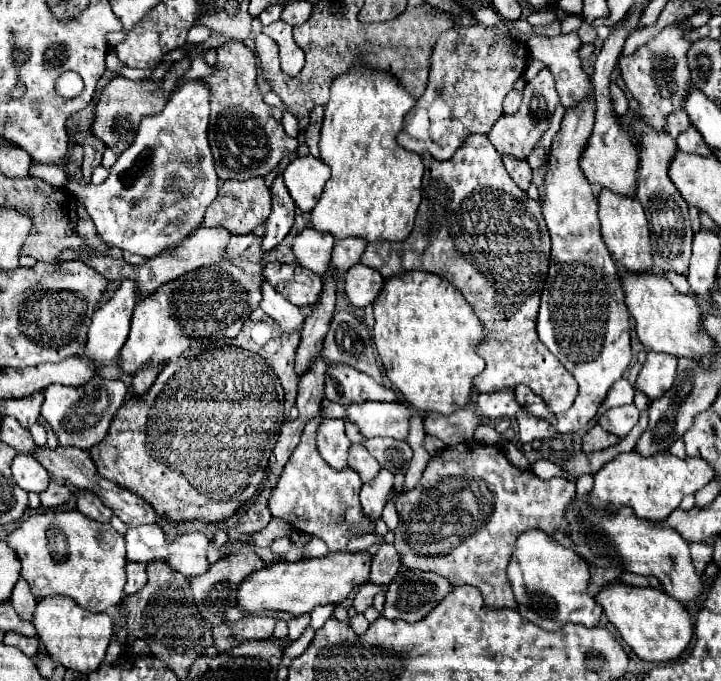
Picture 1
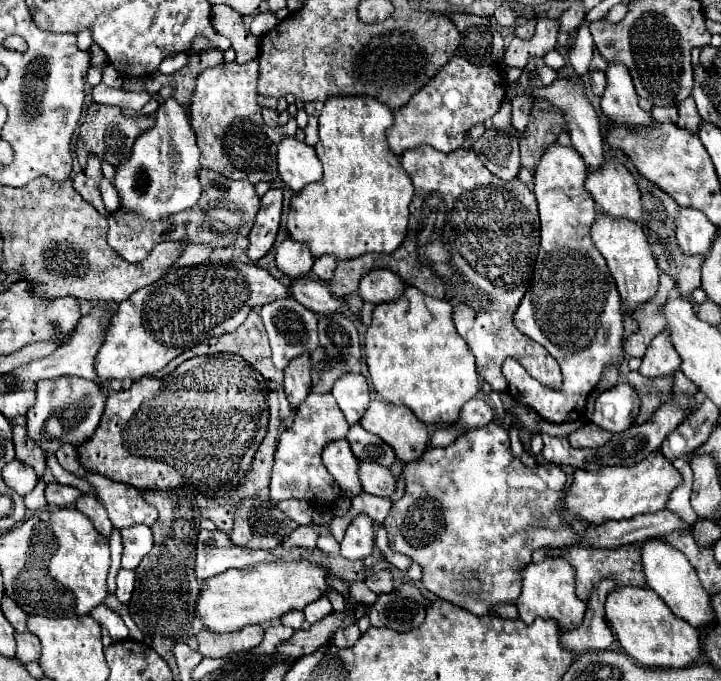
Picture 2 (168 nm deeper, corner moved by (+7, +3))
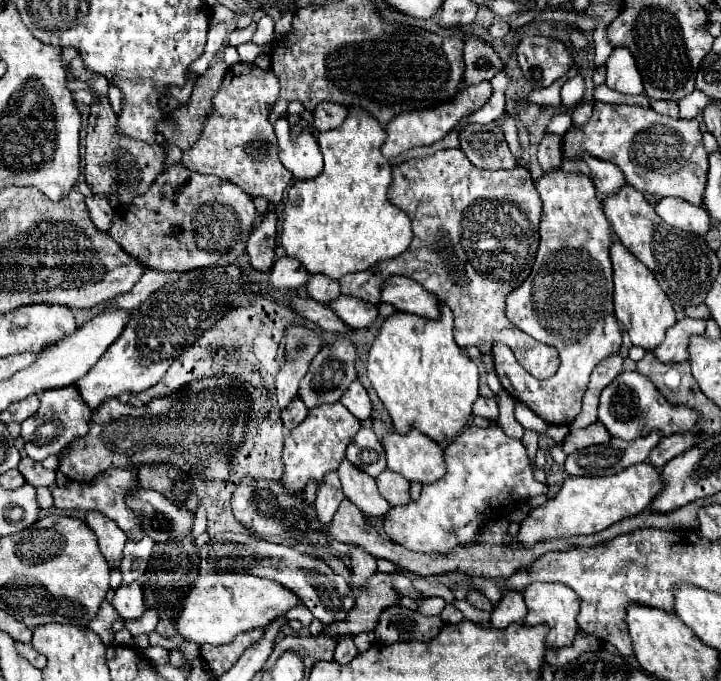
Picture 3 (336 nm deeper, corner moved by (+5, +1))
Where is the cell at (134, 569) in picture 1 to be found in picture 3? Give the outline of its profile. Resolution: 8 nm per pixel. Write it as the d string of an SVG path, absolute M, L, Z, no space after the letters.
M136 582L132 584L126 584L126 586L120 586L116 590L116 596L112 600L112 606L118 610L118 614L124 618L124 620L130 620L130 618L138 618L144 614L144 600L142 600L142 590Z

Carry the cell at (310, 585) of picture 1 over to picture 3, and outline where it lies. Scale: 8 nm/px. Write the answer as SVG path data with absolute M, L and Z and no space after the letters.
M224 572L224 574L206 574L192 584L190 594L182 604L182 612L178 616L176 628L186 640L196 644L226 644L234 640L238 634L262 628L266 630L272 620L286 614L290 608L298 606L300 598L284 588L282 584L266 578L258 578L252 574L240 572Z

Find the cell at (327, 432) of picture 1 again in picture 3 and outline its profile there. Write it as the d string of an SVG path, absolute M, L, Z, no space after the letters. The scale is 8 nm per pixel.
M342 460L338 466L338 476L342 482L342 492L352 500L366 516L384 516L390 510L390 504L382 500L376 492L376 482L366 472L358 470L350 460Z

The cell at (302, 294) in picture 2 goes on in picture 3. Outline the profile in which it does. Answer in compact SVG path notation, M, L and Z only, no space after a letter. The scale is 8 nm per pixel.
M342 294L340 298L332 300L328 306L350 328L366 328L378 316L378 308L374 304L358 300L354 296L344 296Z

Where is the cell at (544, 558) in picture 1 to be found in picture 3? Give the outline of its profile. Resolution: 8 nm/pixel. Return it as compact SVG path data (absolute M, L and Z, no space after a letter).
M534 582L530 586L524 588L524 602L528 606L528 614L524 618L526 626L536 626L546 622L550 626L550 632L546 636L546 642L550 648L562 648L562 646L570 646L576 632L578 632L578 622L576 616L580 612L580 598L576 596L576 592L564 584L542 584L542 582Z

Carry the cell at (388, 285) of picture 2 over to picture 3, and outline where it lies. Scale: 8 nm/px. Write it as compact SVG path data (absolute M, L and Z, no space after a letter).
M390 276L382 284L382 302L392 304L400 312L438 318L438 298L406 276Z

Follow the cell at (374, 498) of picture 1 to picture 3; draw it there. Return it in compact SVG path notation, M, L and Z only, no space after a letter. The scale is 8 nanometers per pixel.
M350 544L348 556L352 562L352 584L354 586L366 584L368 578L376 572L376 558L368 554L362 546L356 546L356 544Z

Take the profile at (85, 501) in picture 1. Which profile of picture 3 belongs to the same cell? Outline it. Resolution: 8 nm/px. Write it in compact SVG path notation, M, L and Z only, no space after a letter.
M86 512L86 524L94 530L100 550L106 556L110 568L118 566L122 560L122 548L128 536L114 524L114 520L108 520L102 512Z

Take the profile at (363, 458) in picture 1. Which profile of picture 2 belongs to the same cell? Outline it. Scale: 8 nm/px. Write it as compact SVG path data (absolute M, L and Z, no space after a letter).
M360 462L360 482L364 492L374 496L390 498L396 490L396 478L390 474L390 468L380 466L376 462Z

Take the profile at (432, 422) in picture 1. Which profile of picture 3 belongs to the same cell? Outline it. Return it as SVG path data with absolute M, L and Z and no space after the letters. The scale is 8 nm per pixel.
M480 396L474 402L474 416L482 416L482 418L486 418L490 422L498 420L498 404L496 404L496 400L494 398L482 398Z

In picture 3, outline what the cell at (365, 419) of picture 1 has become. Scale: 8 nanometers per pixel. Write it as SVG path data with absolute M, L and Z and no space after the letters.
M390 428L382 438L388 468L402 474L410 482L430 484L444 476L444 456L442 448L422 434L416 428L410 428L406 434L400 434L396 428Z

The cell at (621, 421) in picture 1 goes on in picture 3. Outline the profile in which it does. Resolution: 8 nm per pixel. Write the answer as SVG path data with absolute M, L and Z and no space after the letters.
M622 372L610 386L602 390L598 406L598 422L606 426L610 436L622 440L634 440L638 436L646 436L652 430L662 430L664 436L676 432L694 432L696 420L698 412L686 406L670 406L654 388L654 384L650 384L650 380L644 380L644 376L638 372Z

